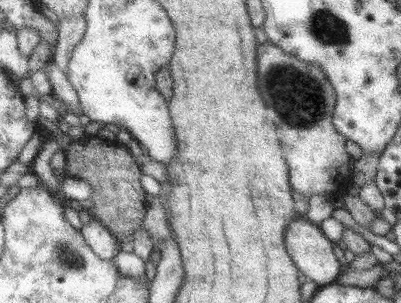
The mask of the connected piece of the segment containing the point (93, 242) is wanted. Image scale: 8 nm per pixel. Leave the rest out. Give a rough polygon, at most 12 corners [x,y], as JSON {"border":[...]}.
{"border":[[94,216],[79,232],[103,260],[112,260],[119,242]]}

